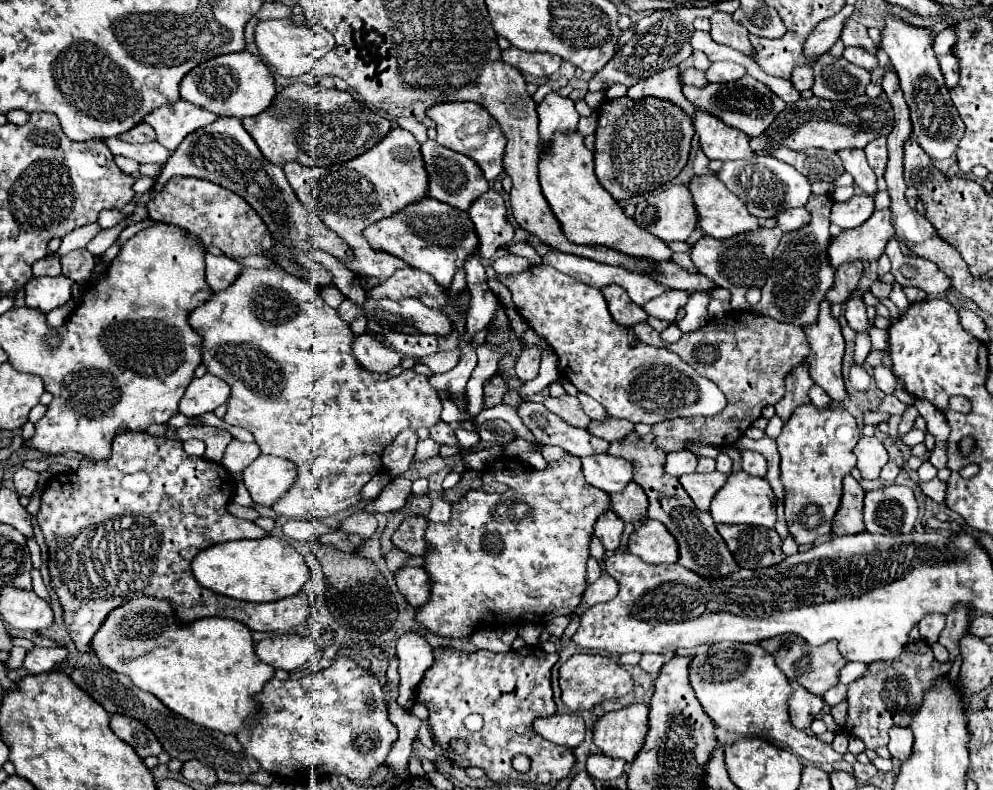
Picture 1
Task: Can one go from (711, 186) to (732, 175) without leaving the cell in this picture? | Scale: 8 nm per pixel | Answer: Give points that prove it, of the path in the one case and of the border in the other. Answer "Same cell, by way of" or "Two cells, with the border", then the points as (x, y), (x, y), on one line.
Two cells, with the border (716, 175), (724, 182), (728, 190), (736, 194), (747, 206), (747, 209), (756, 218), (759, 218), (761, 222)

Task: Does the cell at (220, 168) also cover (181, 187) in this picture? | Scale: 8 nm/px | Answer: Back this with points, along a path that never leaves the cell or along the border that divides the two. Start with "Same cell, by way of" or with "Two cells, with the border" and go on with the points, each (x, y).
Two cells, with the border (155, 195), (158, 195), (158, 192), (162, 190), (170, 178), (176, 176), (203, 178), (235, 192), (238, 196), (242, 196), (255, 211)

